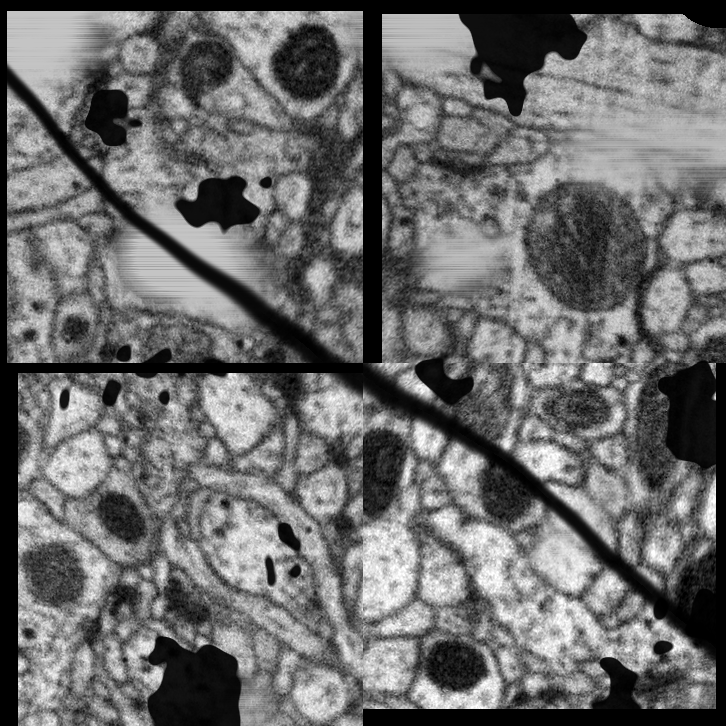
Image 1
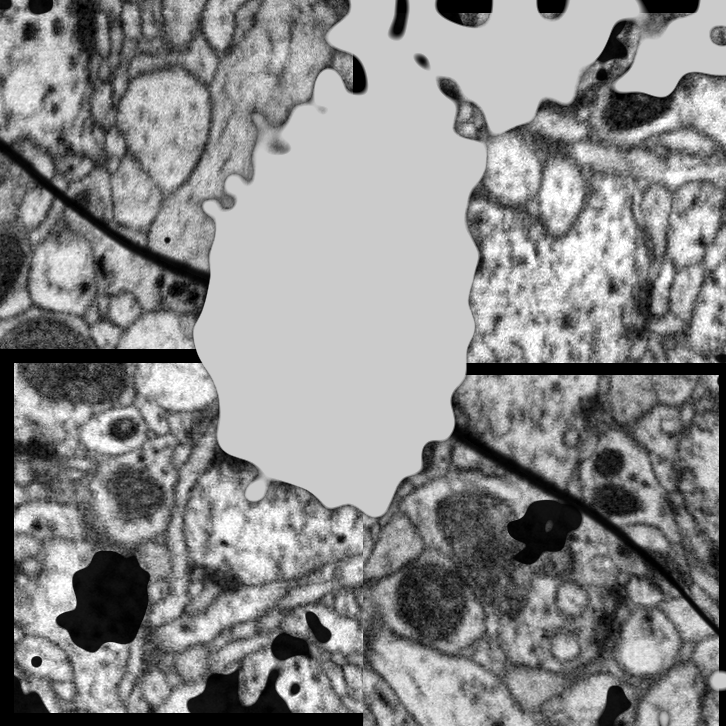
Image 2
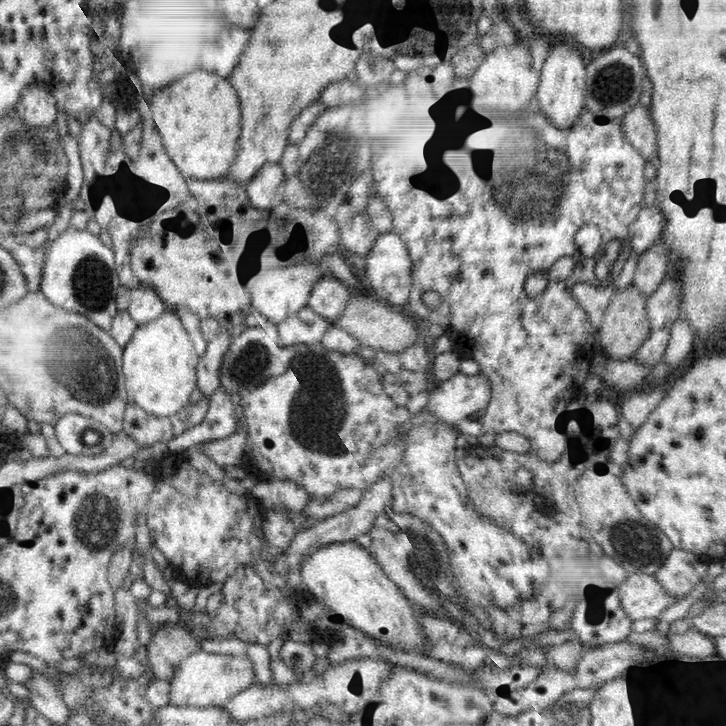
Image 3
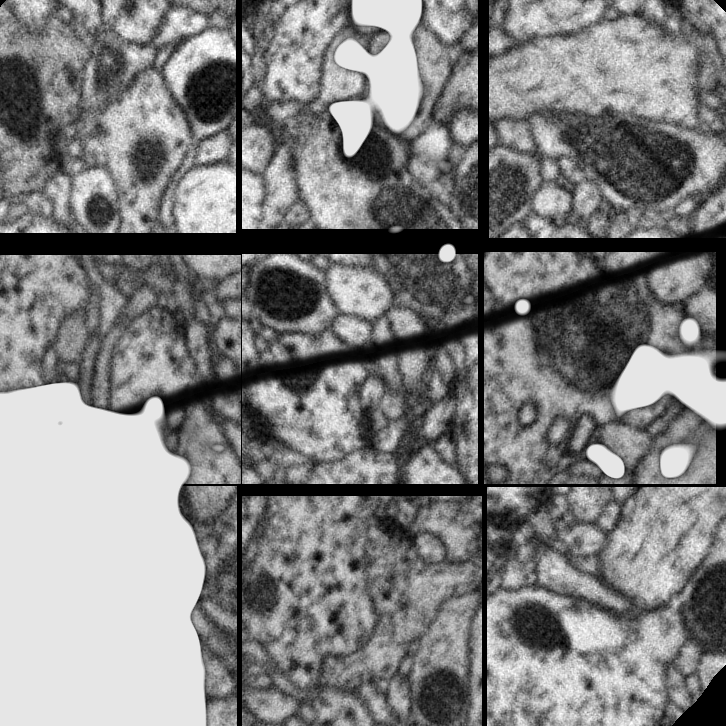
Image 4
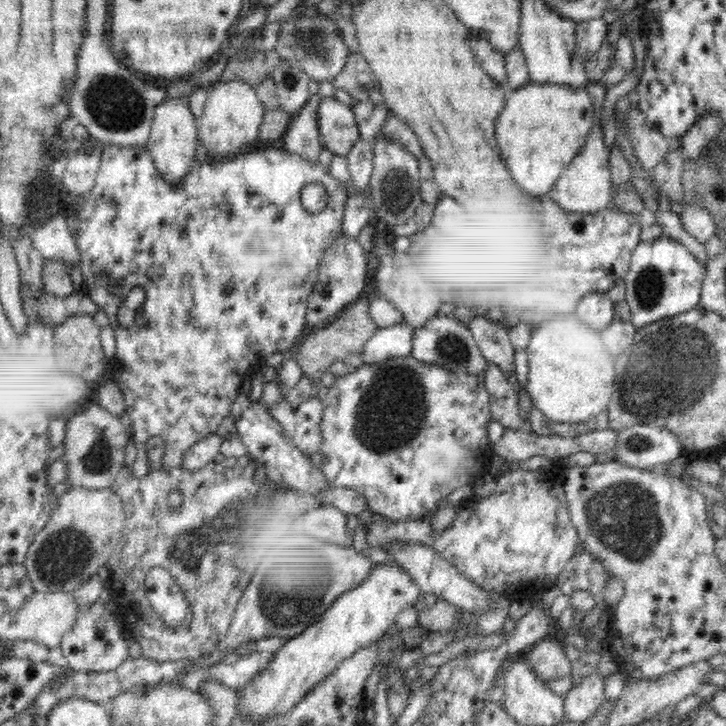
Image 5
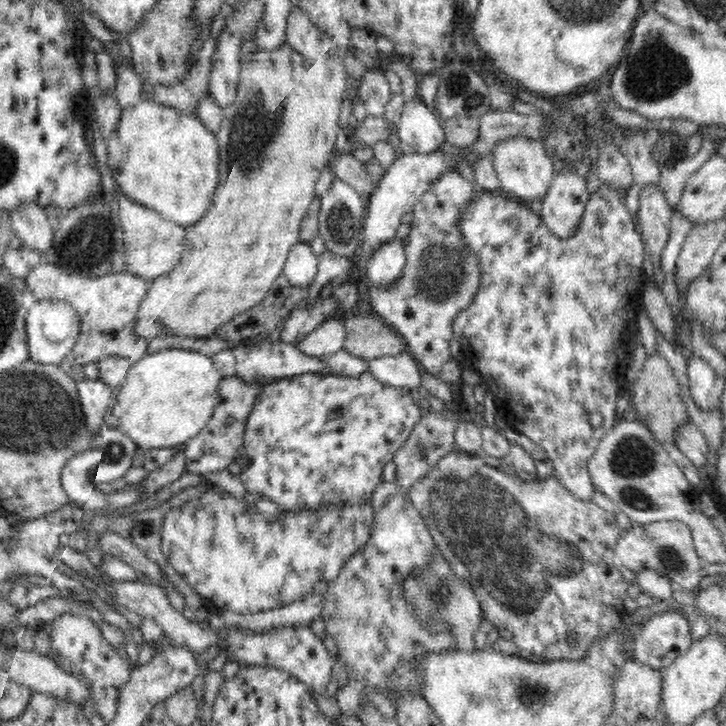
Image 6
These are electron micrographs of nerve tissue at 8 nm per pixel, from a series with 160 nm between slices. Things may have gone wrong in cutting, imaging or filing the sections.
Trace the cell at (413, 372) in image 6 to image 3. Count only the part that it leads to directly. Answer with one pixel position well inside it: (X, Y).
(305, 328)

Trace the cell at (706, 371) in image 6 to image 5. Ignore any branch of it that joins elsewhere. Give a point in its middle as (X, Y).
(36, 344)

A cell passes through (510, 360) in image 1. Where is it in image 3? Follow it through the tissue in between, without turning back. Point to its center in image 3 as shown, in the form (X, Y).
(389, 271)

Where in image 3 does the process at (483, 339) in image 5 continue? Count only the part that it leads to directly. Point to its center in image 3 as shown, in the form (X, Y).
(208, 374)

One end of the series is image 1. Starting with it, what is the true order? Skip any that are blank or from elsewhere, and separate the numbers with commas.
1, 4, 3, 5, 2, 6

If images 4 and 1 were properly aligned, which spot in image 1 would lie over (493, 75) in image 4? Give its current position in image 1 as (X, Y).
(633, 490)

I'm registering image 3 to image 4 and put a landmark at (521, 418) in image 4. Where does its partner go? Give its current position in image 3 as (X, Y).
(527, 282)

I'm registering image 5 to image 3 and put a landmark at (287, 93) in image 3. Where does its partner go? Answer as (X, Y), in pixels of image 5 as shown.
(442, 103)

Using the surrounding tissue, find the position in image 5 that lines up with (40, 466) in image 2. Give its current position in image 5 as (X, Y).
(703, 489)

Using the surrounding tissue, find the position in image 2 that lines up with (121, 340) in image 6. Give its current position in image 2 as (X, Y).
(125, 294)

